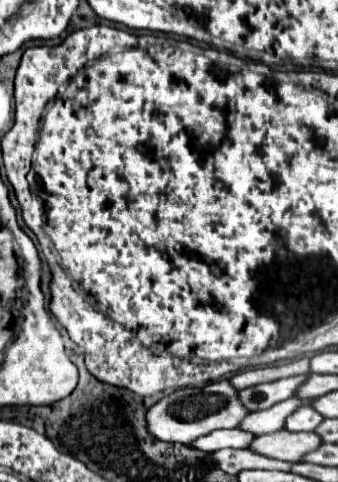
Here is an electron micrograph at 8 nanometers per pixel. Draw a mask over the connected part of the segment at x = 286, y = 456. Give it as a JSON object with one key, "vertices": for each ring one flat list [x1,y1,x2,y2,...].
{"vertices":[[280,430,274,434,256,436,252,440,252,446,248,446,248,450,284,462,298,462,304,454,316,450,320,444,322,440,314,432]]}

